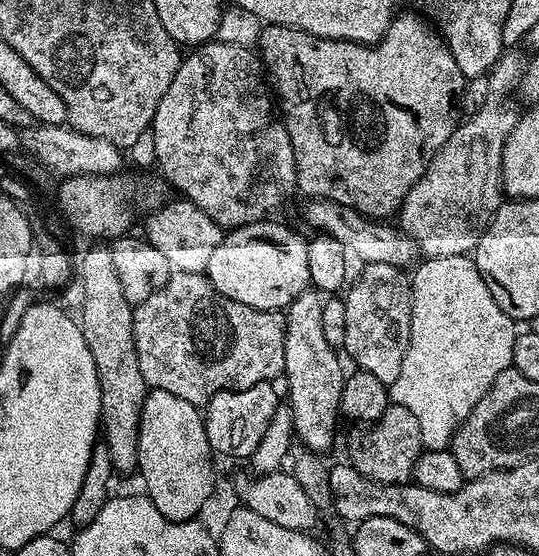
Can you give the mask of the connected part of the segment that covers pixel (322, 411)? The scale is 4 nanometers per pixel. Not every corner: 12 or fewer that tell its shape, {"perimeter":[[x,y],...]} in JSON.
{"perimeter":[[325,299],[285,309],[294,438],[327,451],[341,423],[345,370],[325,341]]}

